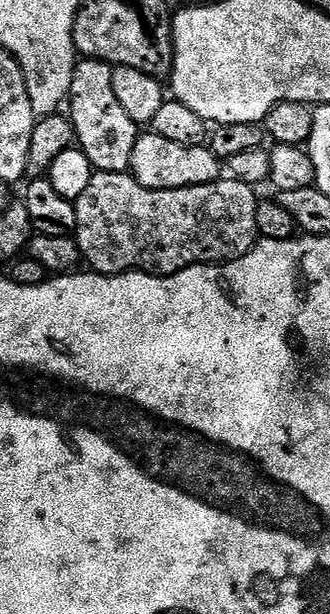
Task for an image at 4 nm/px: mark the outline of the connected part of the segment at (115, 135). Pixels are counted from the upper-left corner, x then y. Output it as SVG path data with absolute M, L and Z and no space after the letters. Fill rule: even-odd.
M86 57L76 62L69 96L70 107L69 120L74 127L77 146L85 153L85 157L89 157L95 170L130 172L133 145L137 145L141 127L133 121L133 117L129 117L129 113L125 113L121 101L117 101L117 93L113 93L112 64Z

